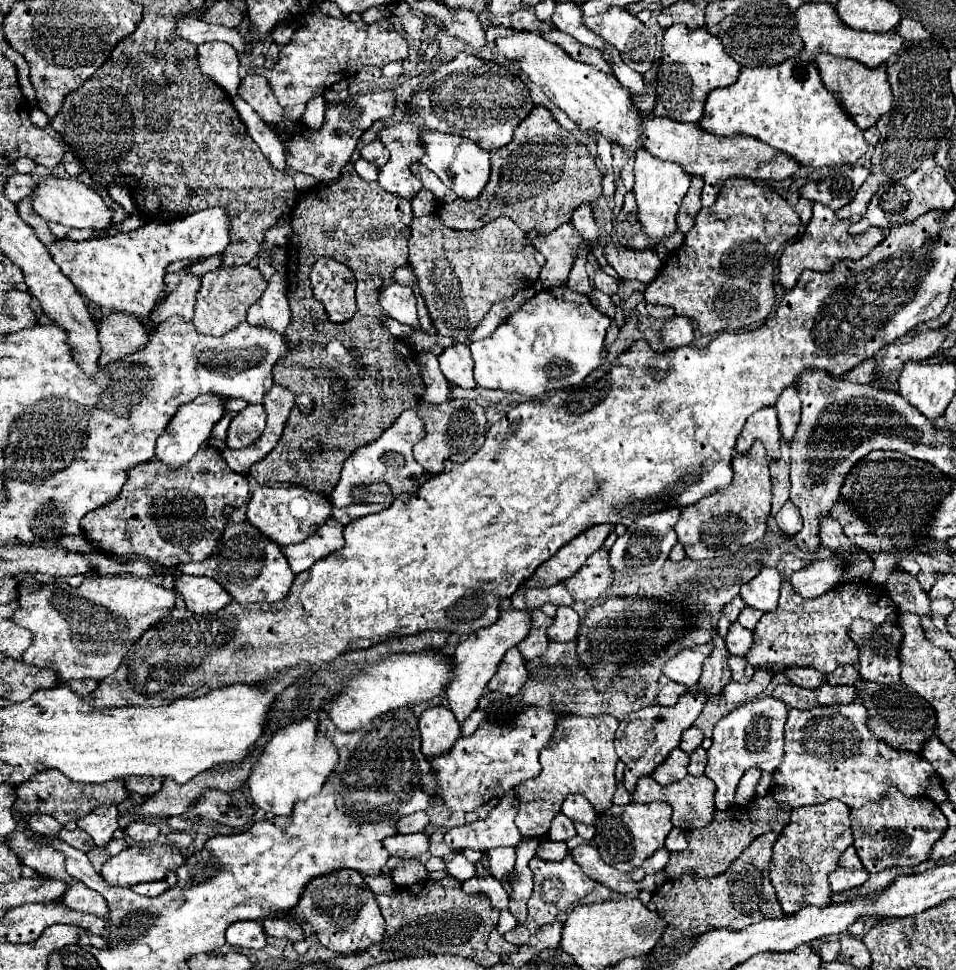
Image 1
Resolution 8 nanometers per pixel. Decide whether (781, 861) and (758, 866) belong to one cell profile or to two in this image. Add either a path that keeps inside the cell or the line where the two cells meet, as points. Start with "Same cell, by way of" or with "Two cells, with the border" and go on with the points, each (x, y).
Two cells, with the border (777, 834), (770, 861), (769, 876), (774, 886), (778, 903), (780, 903), (782, 908), (783, 916)

